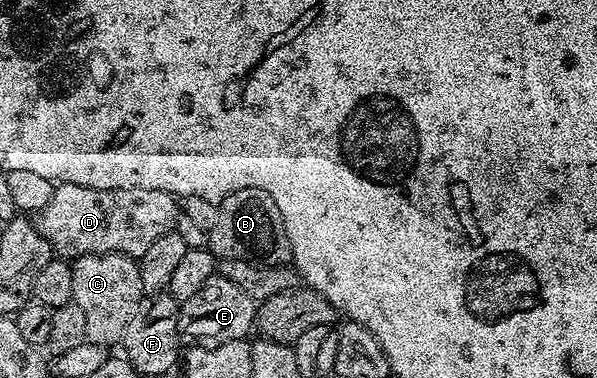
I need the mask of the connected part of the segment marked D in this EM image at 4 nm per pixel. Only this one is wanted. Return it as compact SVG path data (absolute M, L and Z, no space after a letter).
M58 183L53 200L37 215L37 225L45 240L49 240L52 251L60 259L74 260L86 254L128 254L138 259L161 236L172 233L181 213L180 203L175 195L153 188L117 188L98 190L85 188L81 184Z

